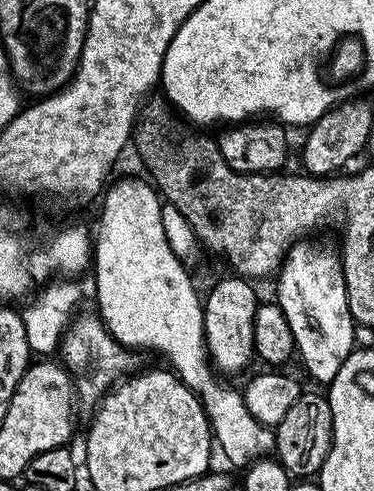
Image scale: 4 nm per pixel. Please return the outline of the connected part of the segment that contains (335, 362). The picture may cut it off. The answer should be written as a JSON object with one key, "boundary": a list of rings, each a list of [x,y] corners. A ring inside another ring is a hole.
{"boundary":[[[305,240],[295,242],[285,255],[275,275],[275,301],[283,316],[287,316],[287,324],[291,324],[296,357],[301,357],[306,372],[315,381],[328,384],[339,376],[339,368],[343,368],[347,356],[355,349],[355,323],[349,311],[349,290],[345,286],[345,267],[340,253],[307,243]]]}

